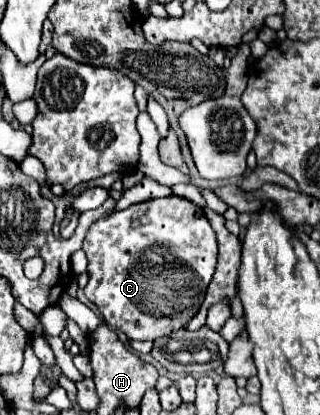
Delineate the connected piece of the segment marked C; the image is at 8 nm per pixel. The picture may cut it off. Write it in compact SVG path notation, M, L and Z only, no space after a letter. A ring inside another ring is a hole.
M180 196L140 202L122 212L96 220L86 232L82 250L88 258L88 284L84 288L86 298L96 304L112 330L122 330L132 340L154 340L184 328L204 302L218 256L216 234L210 228L204 210ZM148 250L156 250L162 256L150 260Z

